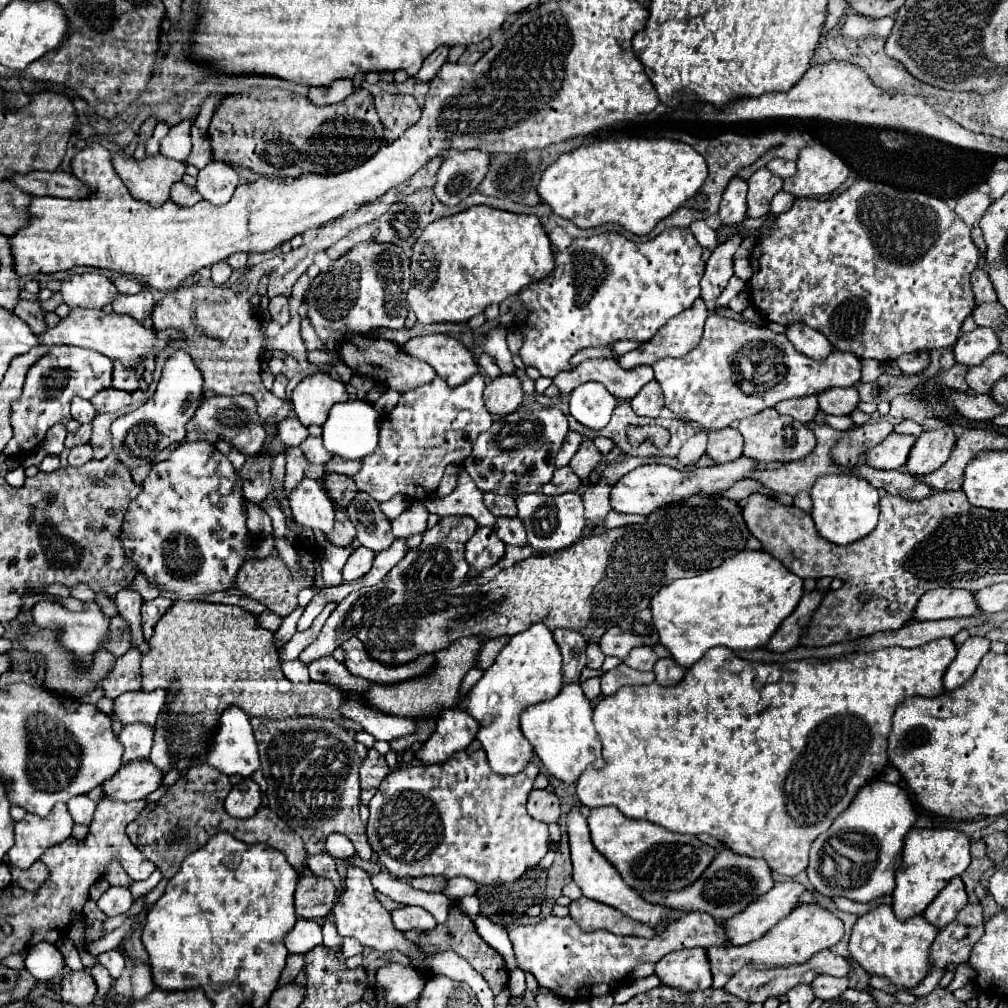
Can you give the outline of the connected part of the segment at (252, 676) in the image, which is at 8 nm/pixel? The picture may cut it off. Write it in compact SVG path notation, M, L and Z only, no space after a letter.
M178 600L160 618L150 638L150 652L142 656L142 690L152 692L162 688L170 692L172 682L178 682L178 692L174 700L168 698L164 712L202 714L206 726L216 726L220 714L228 706L236 706L250 718L316 716L334 720L346 730L362 730L360 724L340 714L342 692L336 686L320 682L292 686L282 674L272 632L256 626L256 616L238 606Z

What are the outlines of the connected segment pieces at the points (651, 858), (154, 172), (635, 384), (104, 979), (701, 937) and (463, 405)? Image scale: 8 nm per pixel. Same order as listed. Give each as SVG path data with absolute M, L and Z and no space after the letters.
M612 806L592 808L588 826L594 848L620 872L622 880L636 892L682 890L688 884L696 882L696 878L700 878L700 874L710 866L712 856L716 856L716 848L702 842L698 836L676 834L652 822L624 818L624 814Z
M116 152L112 156L112 162L116 174L122 178L130 194L136 196L136 200L144 200L152 206L162 206L170 200L172 184L180 182L186 170L184 162L164 158L162 154L136 162L124 152Z
M616 358L612 360L586 360L572 368L570 372L560 372L552 378L556 388L560 390L560 396L568 396L576 386L586 382L600 382L608 388L616 398L632 400L638 390L654 380L652 366L636 366L632 370L622 370L616 366Z
M96 966L96 968L92 968L92 970L88 970L90 972L90 976L94 978L94 982L96 982L96 988L98 988L98 992L96 992L96 1000L102 1000L104 996L106 996L106 992L110 990L110 986L112 986L112 978L110 978L110 974L108 974L108 970L104 970L104 966Z
M686 912L678 920L672 920L668 928L654 938L638 936L616 936L606 930L584 932L576 922L566 918L548 916L536 926L518 926L510 930L510 942L514 946L514 956L518 964L534 974L538 984L562 998L592 998L600 994L614 992L622 980L642 962L658 962L672 950L682 948L710 948L724 946L726 936L722 926L708 914Z
M476 374L476 378L450 388L442 378L434 378L432 384L418 386L416 390L408 390L400 394L400 402L394 410L382 414L380 418L380 438L378 448L368 458L362 458L362 470L354 476L354 482L360 492L370 494L376 502L390 500L394 494L404 494L410 500L424 500L426 496L438 490L444 468L448 464L462 464L472 450L472 442L480 432L492 426L492 416L484 408L482 392L484 392L484 376Z

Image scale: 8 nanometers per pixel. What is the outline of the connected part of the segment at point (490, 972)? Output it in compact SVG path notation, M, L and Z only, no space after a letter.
M450 900L450 914L448 920L440 926L436 926L434 930L422 932L420 934L420 942L418 942L420 952L424 954L438 954L444 950L454 950L458 956L462 956L464 960L468 960L488 982L490 990L494 992L494 996L498 996L506 986L508 986L508 970L504 966L504 958L500 958L500 954L496 954L496 950L492 950L478 934L474 928L474 922L460 910L456 900Z

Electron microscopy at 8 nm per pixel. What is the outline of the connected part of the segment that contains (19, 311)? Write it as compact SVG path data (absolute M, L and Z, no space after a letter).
M20 300L18 306L16 306L16 316L22 318L36 336L40 336L44 328L48 328L48 326L46 326L46 318L44 318L44 310L40 308L38 302Z

